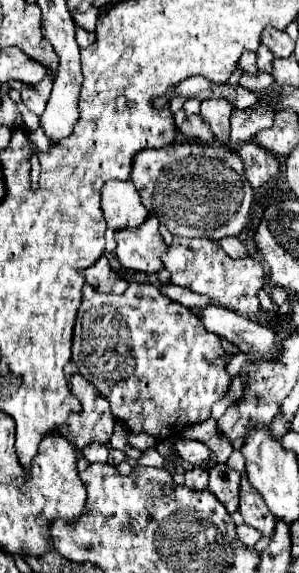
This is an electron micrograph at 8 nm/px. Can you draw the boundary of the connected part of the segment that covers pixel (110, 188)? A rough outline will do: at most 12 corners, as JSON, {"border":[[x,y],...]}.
{"border":[[130,180],[101,191],[110,229],[138,227],[148,211]]}

